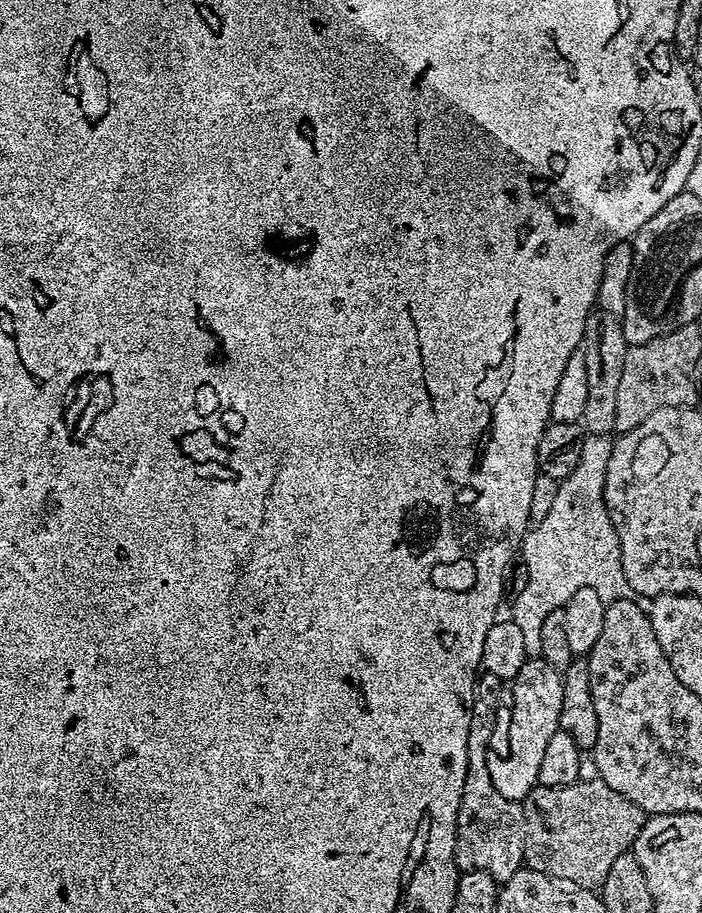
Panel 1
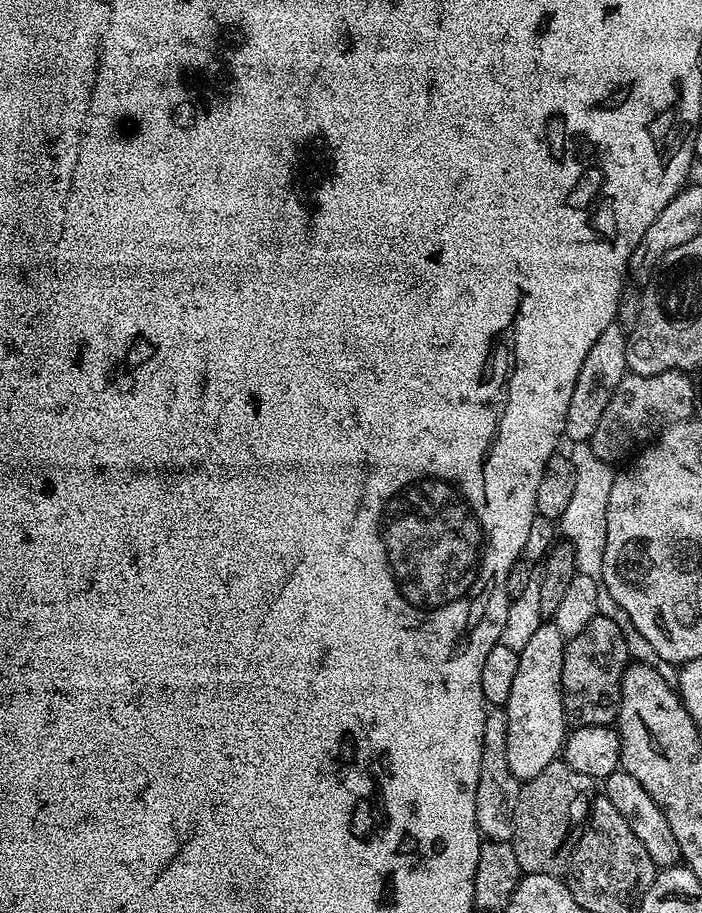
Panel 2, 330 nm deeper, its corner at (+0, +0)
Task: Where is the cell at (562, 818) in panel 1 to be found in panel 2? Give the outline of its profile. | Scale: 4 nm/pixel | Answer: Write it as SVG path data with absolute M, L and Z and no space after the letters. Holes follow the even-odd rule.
M560 758L552 760L542 774L534 774L534 778L521 783L518 806L512 815L510 841L521 873L560 876L565 871L570 852L564 847L568 843L569 847L583 829L592 798L597 792L597 781L592 780L590 774L578 774L578 770L570 770L570 766Z

